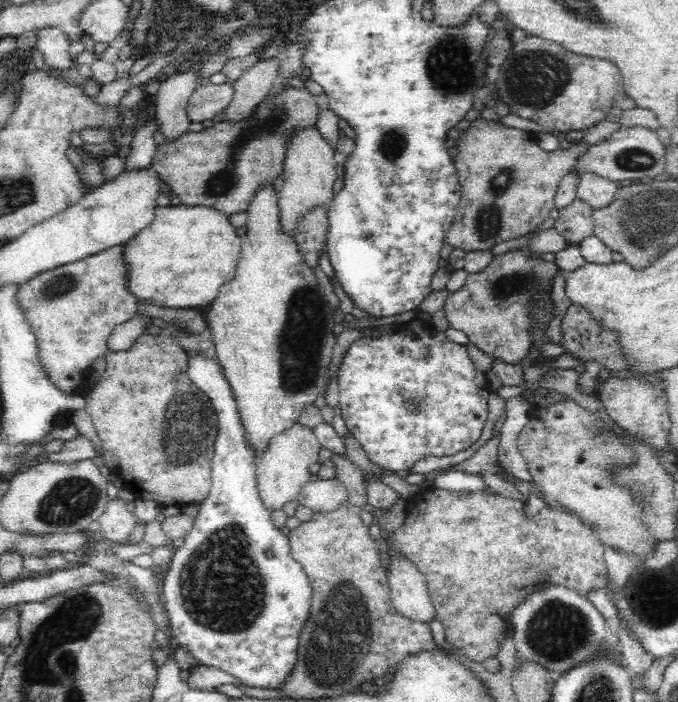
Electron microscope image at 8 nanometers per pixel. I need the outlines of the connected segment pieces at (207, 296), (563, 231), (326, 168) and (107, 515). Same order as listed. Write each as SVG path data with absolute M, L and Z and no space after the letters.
M168 205L156 207L153 221L123 244L121 258L125 262L127 290L140 303L150 306L188 309L208 306L219 288L235 277L239 260L238 239L228 216L208 206Z
M576 197L568 206L559 209L554 227L570 245L578 245L593 234L592 212L593 208L587 202Z
M310 124L309 127L300 127L285 140L284 185L279 194L279 209L283 229L291 236L297 232L297 216L301 212L308 211L317 204L328 207L334 195L332 186L337 178L334 149L315 126L316 124Z
M117 496L108 499L104 512L99 516L100 530L104 538L118 545L130 545L130 532L135 526L135 516L126 507L127 500Z

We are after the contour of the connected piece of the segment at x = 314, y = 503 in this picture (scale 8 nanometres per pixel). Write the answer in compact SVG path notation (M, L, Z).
M338 479L308 481L302 487L297 500L314 513L336 510L347 500L346 487Z

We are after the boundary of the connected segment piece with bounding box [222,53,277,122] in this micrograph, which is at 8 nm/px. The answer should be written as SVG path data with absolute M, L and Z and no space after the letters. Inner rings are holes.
M259 54L259 60L248 68L238 80L233 81L231 103L223 110L226 122L240 122L255 114L255 107L272 93L277 80L277 63Z

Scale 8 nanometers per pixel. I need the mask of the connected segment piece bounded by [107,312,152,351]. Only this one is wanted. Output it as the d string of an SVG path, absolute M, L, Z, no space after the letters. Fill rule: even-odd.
M137 312L126 322L120 323L112 330L109 340L107 341L110 351L125 351L132 349L136 340L147 332L151 326L151 315Z

